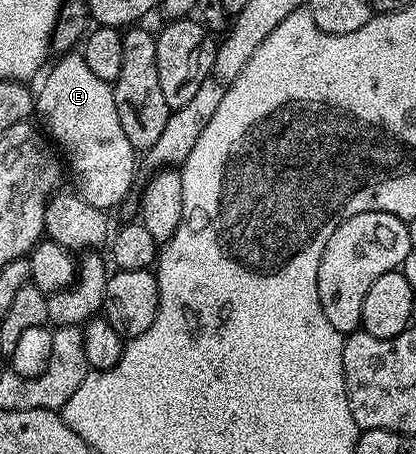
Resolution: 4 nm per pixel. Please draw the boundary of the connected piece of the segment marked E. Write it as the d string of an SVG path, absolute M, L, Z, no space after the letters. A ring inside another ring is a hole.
M69 52L65 53L63 56L57 57L57 62L51 63L50 69L43 75L44 83L41 84L40 90L35 91L34 94L34 114L38 119L41 118L44 121L43 129L46 131L47 137L51 139L53 143L62 151L64 149L63 157L67 159L69 158L69 162L66 162L66 166L72 169L72 174L76 177L76 186L75 189L78 191L81 198L86 200L86 204L94 204L94 208L98 208L99 210L103 210L105 212L112 212L112 209L115 208L116 205L119 204L120 201L123 200L124 197L127 196L128 193L132 190L132 181L136 178L136 158L138 158L138 151L133 148L130 144L130 140L126 140L126 131L122 129L122 124L118 120L118 107L114 104L114 92L112 91L112 86L106 80L98 80L98 76L94 76L93 70L86 65L86 60L84 59L83 53L80 52Z

